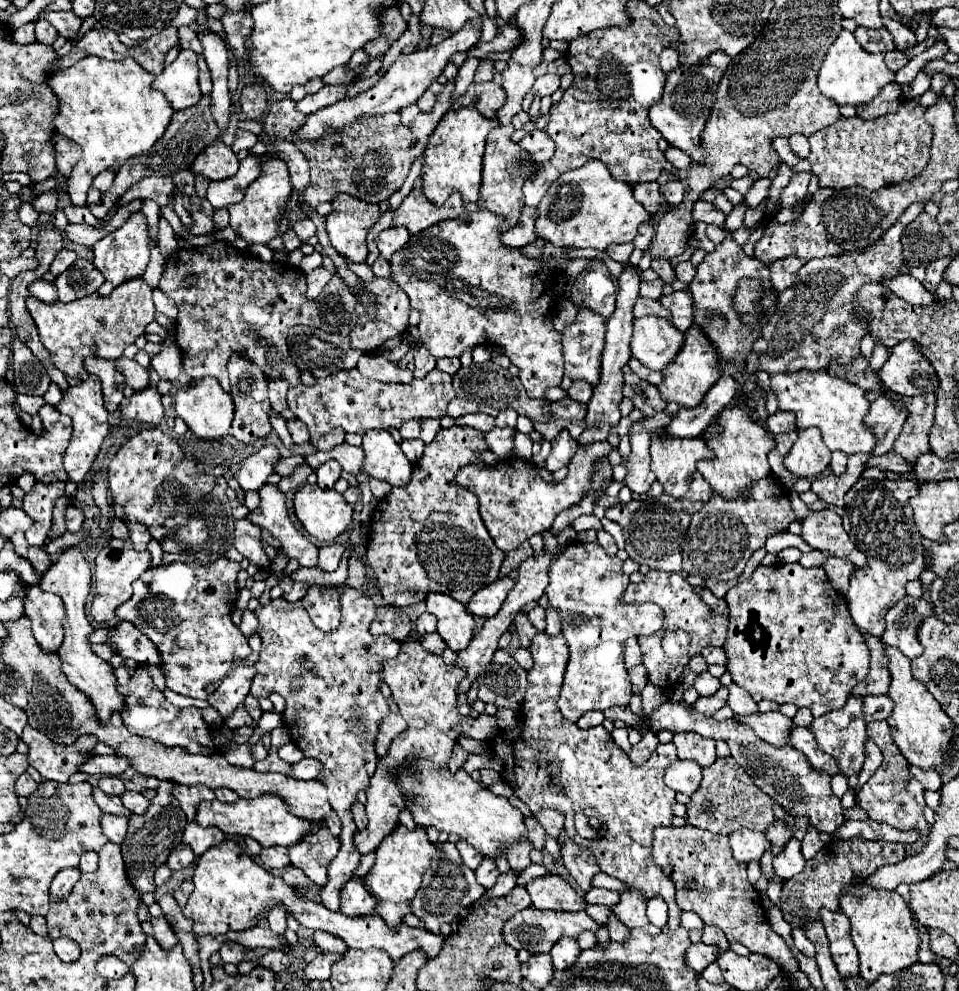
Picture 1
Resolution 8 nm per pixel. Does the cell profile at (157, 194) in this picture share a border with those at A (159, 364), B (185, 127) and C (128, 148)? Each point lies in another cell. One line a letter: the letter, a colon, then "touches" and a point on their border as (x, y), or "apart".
A: apart
B: touches (143, 178)
C: apart

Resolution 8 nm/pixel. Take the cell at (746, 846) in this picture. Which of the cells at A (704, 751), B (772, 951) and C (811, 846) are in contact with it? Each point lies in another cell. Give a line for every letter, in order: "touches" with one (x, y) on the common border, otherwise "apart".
A: apart
B: touches (732, 853)
C: apart

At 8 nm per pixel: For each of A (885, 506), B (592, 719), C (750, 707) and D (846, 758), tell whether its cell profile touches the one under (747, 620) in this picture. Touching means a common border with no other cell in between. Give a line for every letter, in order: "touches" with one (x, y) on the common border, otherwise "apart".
A: touches (850, 613)
B: apart
C: touches (746, 691)
D: touches (834, 709)

